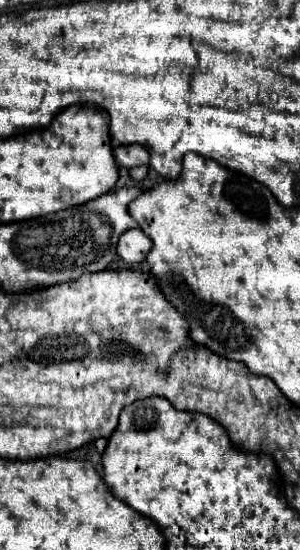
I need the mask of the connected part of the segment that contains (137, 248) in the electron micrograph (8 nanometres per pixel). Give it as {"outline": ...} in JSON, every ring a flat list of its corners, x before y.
{"outline":[[133,229,133,231,125,231,121,235,117,253,127,263,141,263,141,261,145,261,151,247,153,247,153,241,141,229]]}

